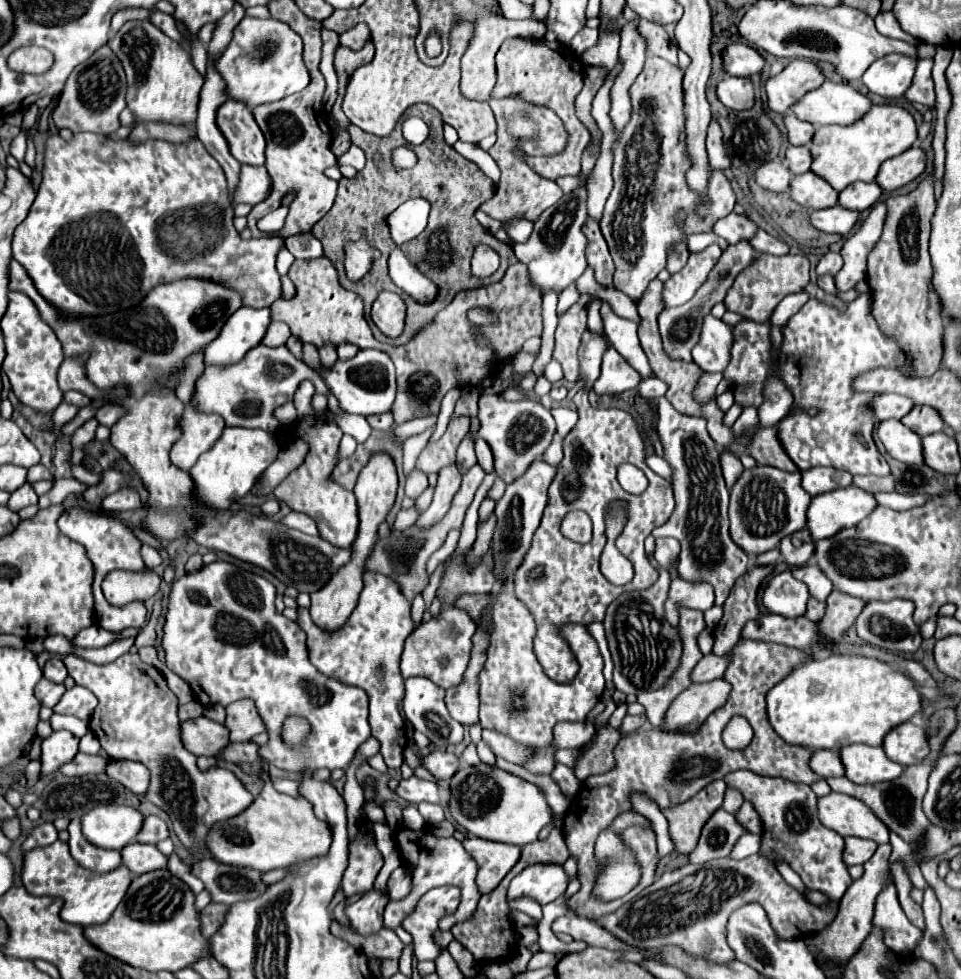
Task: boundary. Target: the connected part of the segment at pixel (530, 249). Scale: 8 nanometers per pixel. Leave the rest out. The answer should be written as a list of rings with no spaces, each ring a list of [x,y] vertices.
[[[581,185],[571,193],[563,195],[561,201],[551,205],[535,223],[533,237],[527,243],[515,243],[513,251],[521,263],[529,267],[531,281],[541,287],[543,293],[549,289],[563,291],[567,285],[579,279],[587,267],[585,245],[587,237],[583,235],[583,225],[587,221],[587,189]]]

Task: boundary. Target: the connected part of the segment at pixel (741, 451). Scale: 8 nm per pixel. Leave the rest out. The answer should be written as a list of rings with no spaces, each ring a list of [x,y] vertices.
[[[773,427],[759,429],[753,435],[749,445],[741,447],[735,443],[729,447],[729,451],[737,457],[751,455],[759,465],[771,465],[771,467],[777,467],[781,471],[797,471],[793,461],[789,461],[789,457],[785,457],[781,443],[777,443],[777,433],[773,433]]]

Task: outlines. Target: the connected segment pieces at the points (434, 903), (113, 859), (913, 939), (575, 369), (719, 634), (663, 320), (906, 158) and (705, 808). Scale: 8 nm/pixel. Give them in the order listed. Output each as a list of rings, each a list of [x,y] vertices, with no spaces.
[[[443,886],[425,893],[415,911],[405,917],[401,927],[413,935],[417,961],[435,961],[441,947],[433,941],[433,933],[438,930],[438,921],[446,910],[456,910],[460,903],[461,891],[455,886]]]
[[[73,819],[69,823],[69,849],[71,849],[71,855],[73,859],[87,867],[87,869],[93,869],[97,873],[107,873],[107,871],[113,871],[117,869],[117,865],[121,865],[121,855],[119,853],[113,853],[111,849],[97,849],[97,845],[91,845],[83,831],[81,831],[81,819]]]
[[[889,883],[885,891],[877,897],[873,927],[883,931],[883,943],[893,949],[893,953],[901,953],[905,949],[913,949],[921,939],[921,931],[909,923],[899,901],[895,885]]]
[[[571,305],[563,315],[559,315],[559,325],[555,331],[555,349],[553,359],[557,359],[563,367],[565,379],[575,383],[579,381],[579,359],[577,349],[581,343],[581,335],[587,329],[587,309],[581,305]]]
[[[751,565],[745,575],[741,575],[727,601],[723,605],[723,619],[713,632],[713,653],[723,656],[733,645],[741,639],[741,631],[747,621],[757,619],[759,607],[757,607],[757,591],[763,583],[763,579],[773,573],[775,565]]]
[[[739,241],[735,245],[727,245],[727,249],[721,253],[721,257],[717,259],[715,267],[709,271],[707,281],[697,289],[697,293],[693,295],[691,301],[687,301],[685,305],[677,307],[677,309],[665,309],[659,313],[657,321],[659,321],[659,331],[663,337],[663,349],[671,359],[681,359],[681,361],[693,361],[691,357],[691,349],[697,345],[699,335],[701,335],[701,327],[703,327],[703,319],[711,313],[713,305],[721,303],[727,289],[733,285],[733,279],[737,277],[739,271],[743,271],[749,261],[753,261],[753,257],[757,257],[759,253],[747,243],[747,241]]]
[[[911,147],[905,153],[891,157],[889,161],[885,161],[885,165],[881,165],[877,183],[885,191],[895,191],[917,179],[925,171],[925,167],[927,167],[925,151],[921,147]]]
[[[713,781],[687,803],[663,811],[663,815],[669,821],[671,839],[675,841],[675,851],[685,855],[693,851],[693,845],[697,845],[697,833],[701,831],[701,825],[705,825],[705,821],[721,807],[725,789],[725,781]]]

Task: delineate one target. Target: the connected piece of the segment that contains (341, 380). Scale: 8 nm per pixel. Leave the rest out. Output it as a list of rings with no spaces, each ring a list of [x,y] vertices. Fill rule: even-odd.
[[[361,349],[353,359],[347,359],[347,361],[337,359],[333,367],[321,365],[319,375],[347,413],[357,413],[363,417],[385,413],[391,409],[395,401],[395,369],[393,369],[391,357],[385,351]]]

